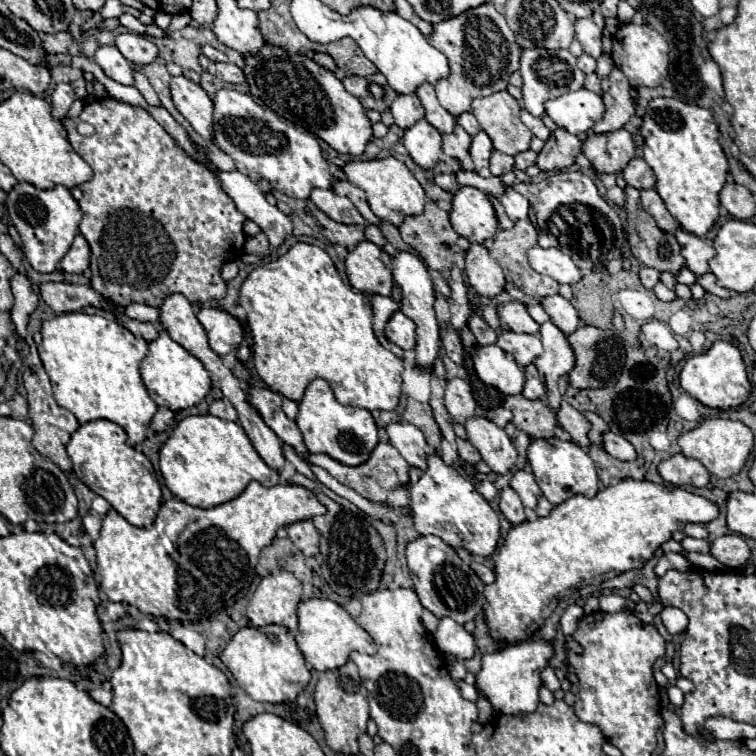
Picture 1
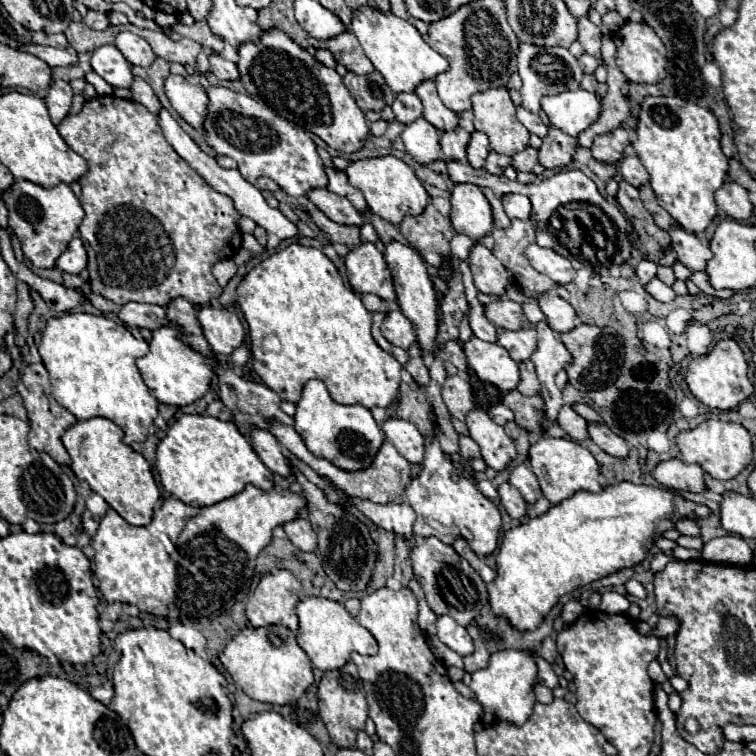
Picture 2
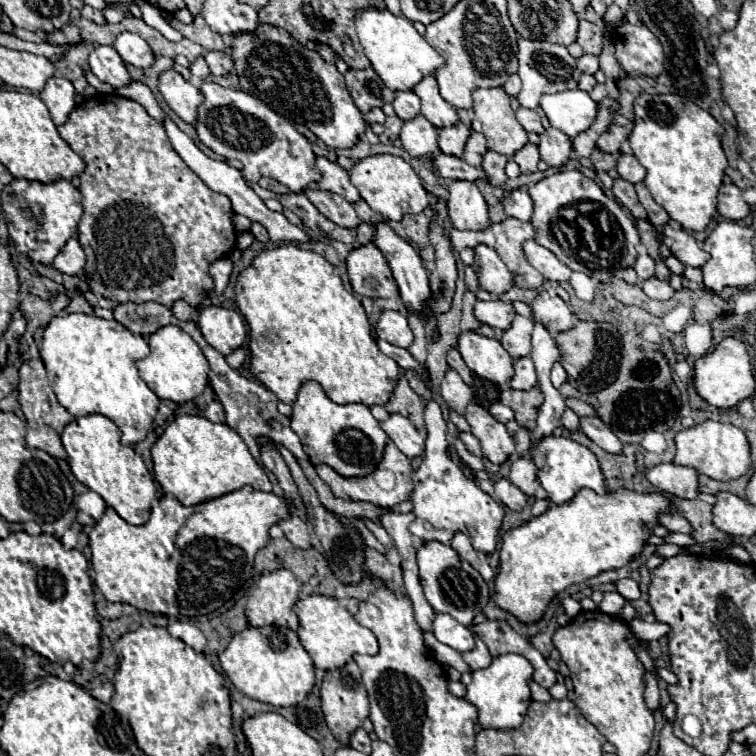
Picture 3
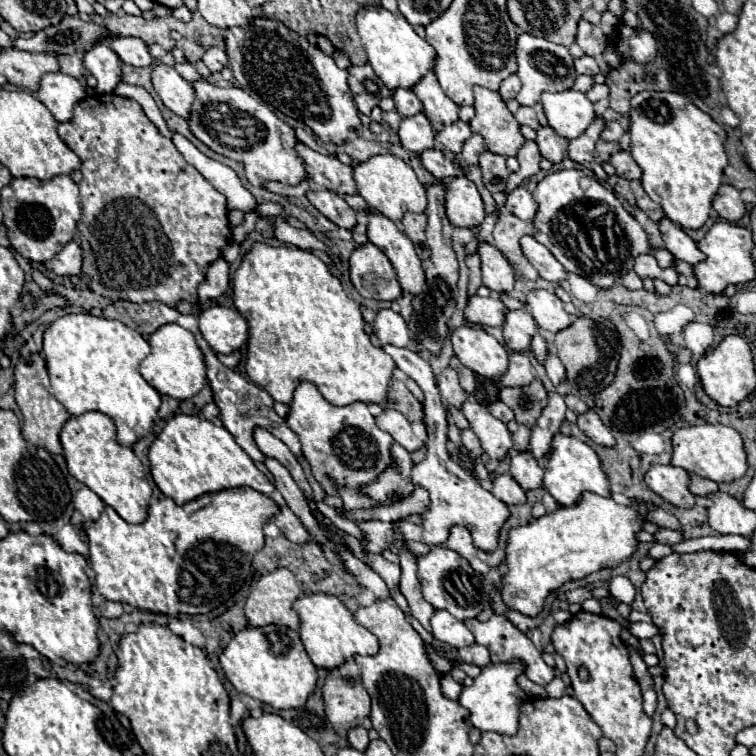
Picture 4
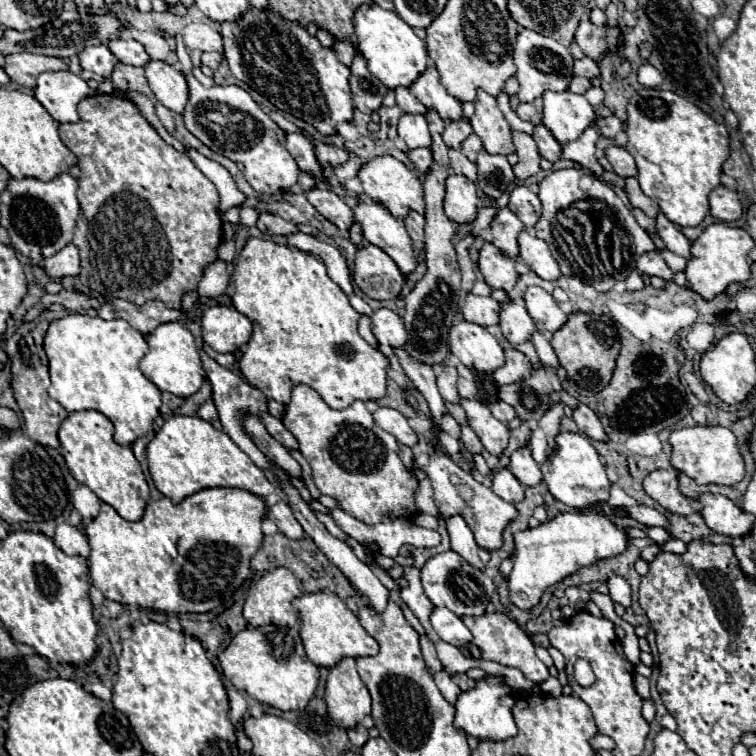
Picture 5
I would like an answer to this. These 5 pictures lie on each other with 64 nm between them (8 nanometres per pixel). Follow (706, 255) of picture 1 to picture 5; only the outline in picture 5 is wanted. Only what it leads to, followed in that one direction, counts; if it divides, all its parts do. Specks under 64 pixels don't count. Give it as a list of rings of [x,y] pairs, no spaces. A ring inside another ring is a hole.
[[[662,212],[656,216],[656,232],[664,240],[664,244],[666,244],[668,250],[672,250],[674,254],[680,254],[684,258],[690,256],[690,242],[682,234],[680,226],[672,224]]]

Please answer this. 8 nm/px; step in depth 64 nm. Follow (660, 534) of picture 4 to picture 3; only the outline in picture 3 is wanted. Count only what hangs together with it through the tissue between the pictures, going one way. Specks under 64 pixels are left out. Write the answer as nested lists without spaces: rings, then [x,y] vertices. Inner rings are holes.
[[[670,532],[668,536],[664,536],[666,544],[676,544],[676,546],[690,546],[694,544],[694,540],[688,534],[678,534],[678,532]]]

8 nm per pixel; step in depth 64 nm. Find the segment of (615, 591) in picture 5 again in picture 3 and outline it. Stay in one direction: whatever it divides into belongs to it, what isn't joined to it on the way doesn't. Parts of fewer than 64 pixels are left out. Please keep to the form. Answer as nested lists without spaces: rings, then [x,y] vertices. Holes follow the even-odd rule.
[[[632,578],[618,580],[614,586],[616,586],[616,592],[618,592],[622,598],[626,598],[628,602],[640,598],[640,588],[638,588],[638,584],[636,584]]]

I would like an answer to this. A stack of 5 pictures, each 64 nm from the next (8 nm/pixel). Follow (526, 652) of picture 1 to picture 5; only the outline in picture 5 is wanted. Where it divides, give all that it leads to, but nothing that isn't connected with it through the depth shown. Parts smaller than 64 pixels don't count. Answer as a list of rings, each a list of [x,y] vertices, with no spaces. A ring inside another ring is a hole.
[[[488,676],[480,682],[476,682],[476,688],[462,692],[456,702],[456,716],[454,716],[454,728],[462,730],[466,736],[474,736],[480,742],[484,740],[508,740],[516,736],[518,728],[514,724],[510,708],[514,706],[512,690],[504,684],[504,680],[496,676]]]

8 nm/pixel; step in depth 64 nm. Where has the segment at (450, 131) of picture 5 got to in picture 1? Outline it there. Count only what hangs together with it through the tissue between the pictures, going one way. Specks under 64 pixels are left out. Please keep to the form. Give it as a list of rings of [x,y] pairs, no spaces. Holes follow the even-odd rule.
[[[456,126],[452,134],[442,134],[442,150],[446,156],[460,160],[462,164],[470,164],[468,160],[468,148],[470,148],[470,134],[462,128]]]

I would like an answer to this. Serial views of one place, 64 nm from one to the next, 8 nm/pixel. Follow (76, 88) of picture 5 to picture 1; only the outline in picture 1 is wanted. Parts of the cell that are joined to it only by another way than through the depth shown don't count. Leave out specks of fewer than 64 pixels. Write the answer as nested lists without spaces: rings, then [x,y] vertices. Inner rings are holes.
[[[60,82],[60,84],[54,88],[52,96],[50,96],[50,100],[52,100],[52,118],[54,118],[54,120],[66,118],[70,106],[72,106],[72,102],[74,102],[74,98],[76,98],[76,96],[74,96],[72,86],[66,84],[66,82]]]

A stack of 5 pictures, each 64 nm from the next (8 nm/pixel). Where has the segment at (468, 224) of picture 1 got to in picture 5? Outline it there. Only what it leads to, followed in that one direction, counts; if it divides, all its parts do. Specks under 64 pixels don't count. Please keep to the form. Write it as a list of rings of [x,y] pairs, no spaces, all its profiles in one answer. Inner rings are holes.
[[[450,174],[446,180],[444,212],[450,220],[464,224],[476,218],[480,208],[480,198],[476,194],[476,184],[470,182],[464,174]]]

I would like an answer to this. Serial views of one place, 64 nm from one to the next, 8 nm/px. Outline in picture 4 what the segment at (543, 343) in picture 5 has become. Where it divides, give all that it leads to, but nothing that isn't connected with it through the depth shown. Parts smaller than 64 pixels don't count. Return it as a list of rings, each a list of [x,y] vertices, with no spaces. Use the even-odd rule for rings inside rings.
[[[548,352],[548,354],[546,354],[546,358],[544,358],[544,368],[546,368],[546,372],[550,374],[552,384],[554,384],[554,386],[558,386],[566,370],[564,370],[562,362],[558,360],[558,356],[556,356],[554,352]]]

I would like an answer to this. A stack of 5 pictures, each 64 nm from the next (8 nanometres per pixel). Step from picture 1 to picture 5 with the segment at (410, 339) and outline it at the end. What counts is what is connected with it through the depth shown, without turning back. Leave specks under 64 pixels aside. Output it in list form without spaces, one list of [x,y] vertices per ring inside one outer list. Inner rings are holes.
[[[380,308],[374,312],[372,332],[382,346],[392,346],[392,348],[404,346],[408,338],[406,330],[402,328],[402,318],[388,308]]]

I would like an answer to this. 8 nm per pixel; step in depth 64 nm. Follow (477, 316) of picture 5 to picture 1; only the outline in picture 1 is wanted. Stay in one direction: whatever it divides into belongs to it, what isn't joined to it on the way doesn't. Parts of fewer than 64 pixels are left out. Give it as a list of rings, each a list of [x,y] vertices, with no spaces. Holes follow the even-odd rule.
[[[512,300],[512,302],[506,302],[506,304],[498,304],[496,308],[498,312],[498,318],[502,324],[506,324],[512,332],[538,332],[538,324],[528,316],[526,312],[526,306]]]

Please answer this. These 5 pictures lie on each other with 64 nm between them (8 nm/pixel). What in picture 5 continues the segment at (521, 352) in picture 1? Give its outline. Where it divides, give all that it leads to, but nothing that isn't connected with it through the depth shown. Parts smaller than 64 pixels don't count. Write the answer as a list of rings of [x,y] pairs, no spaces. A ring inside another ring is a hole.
[[[516,300],[500,302],[498,314],[500,314],[500,322],[498,322],[500,330],[512,346],[518,346],[518,344],[530,340],[536,326],[534,326],[532,318],[528,316],[524,302],[516,302]]]

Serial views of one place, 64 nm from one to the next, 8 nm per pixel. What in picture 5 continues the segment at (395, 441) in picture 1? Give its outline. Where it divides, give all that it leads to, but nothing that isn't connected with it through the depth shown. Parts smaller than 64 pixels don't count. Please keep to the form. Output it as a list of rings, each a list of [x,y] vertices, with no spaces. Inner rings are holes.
[[[378,408],[372,416],[374,416],[374,422],[386,432],[390,432],[400,444],[406,444],[406,446],[416,444],[416,434],[408,426],[408,420],[394,408]]]

